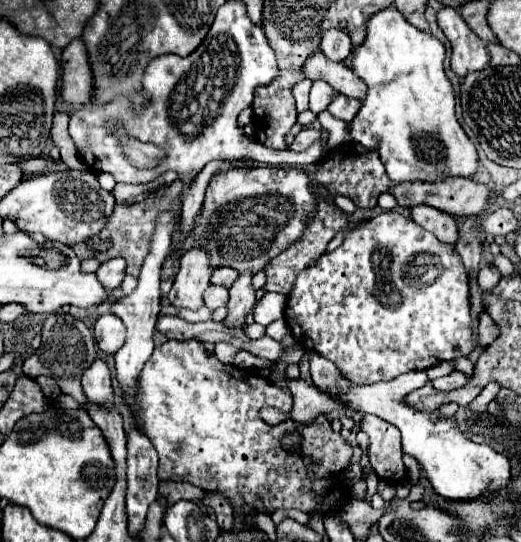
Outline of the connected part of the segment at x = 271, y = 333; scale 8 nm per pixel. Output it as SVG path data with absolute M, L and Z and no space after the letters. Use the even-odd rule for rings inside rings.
M279 318L279 320L275 320L273 324L267 326L267 336L273 338L273 340L279 340L279 342L281 342L289 332L290 328L287 320L283 320L283 318Z

